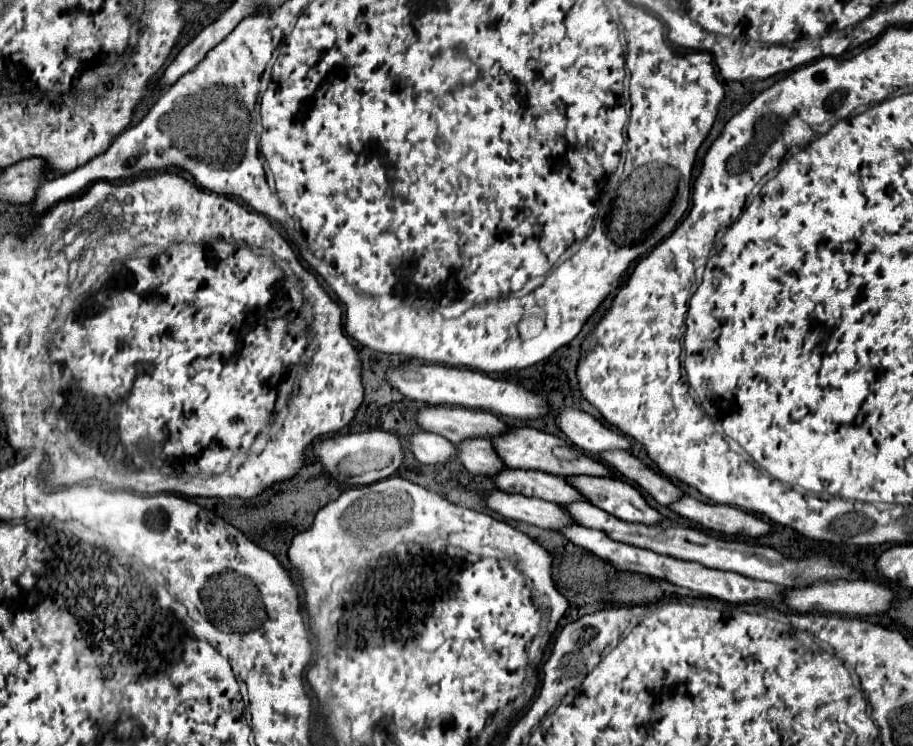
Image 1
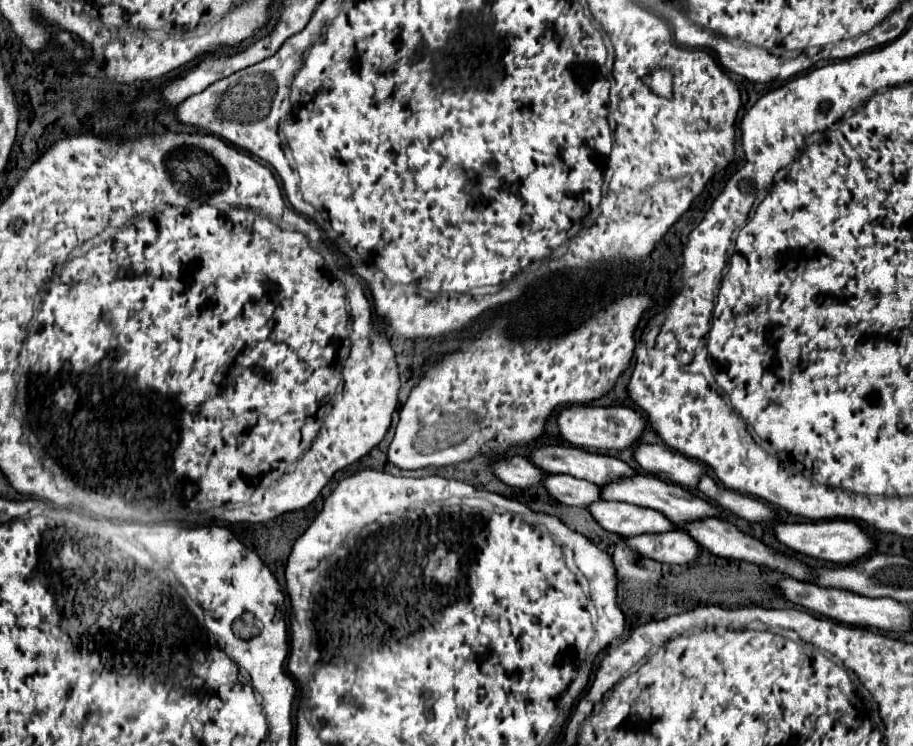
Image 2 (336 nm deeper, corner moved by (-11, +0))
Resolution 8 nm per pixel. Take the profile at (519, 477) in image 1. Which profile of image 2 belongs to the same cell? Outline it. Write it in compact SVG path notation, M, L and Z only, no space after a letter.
M598 502L590 504L588 510L604 530L620 534L622 538L676 530L676 526L662 512L626 502Z

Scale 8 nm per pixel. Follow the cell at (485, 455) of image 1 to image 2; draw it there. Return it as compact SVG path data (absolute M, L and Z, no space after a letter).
M550 474L550 480L546 480L544 488L550 492L550 496L568 506L586 508L602 500L600 488L596 484L566 474Z

